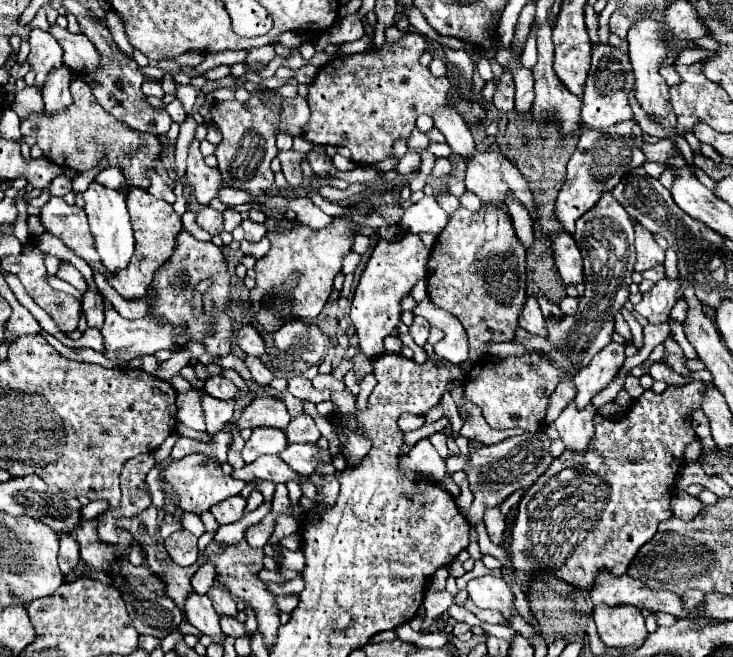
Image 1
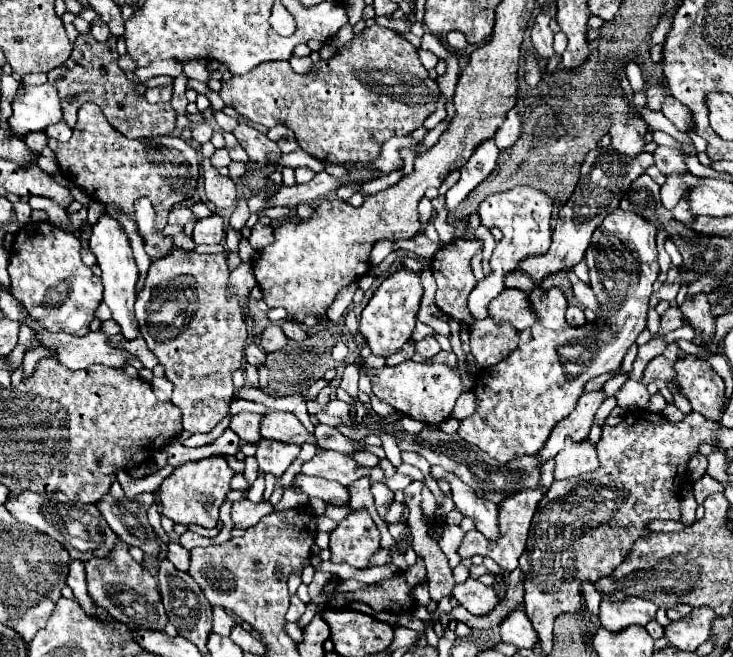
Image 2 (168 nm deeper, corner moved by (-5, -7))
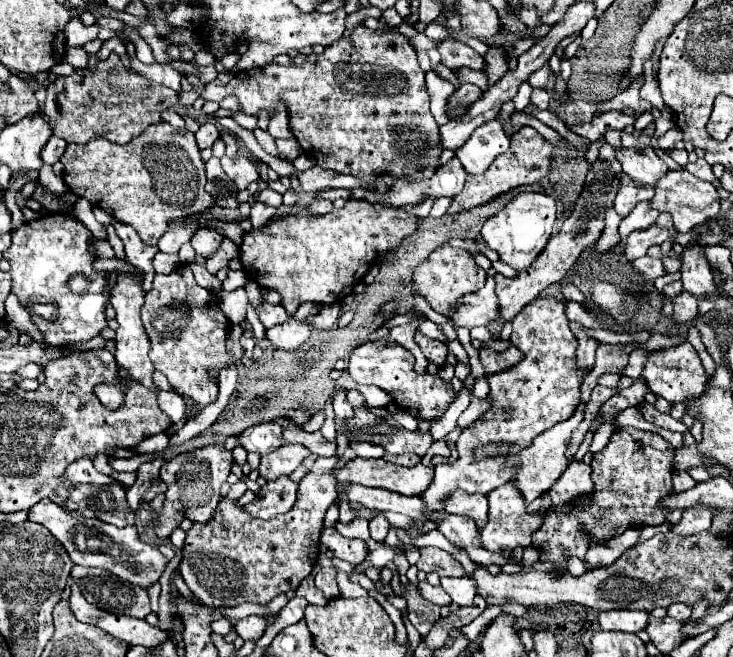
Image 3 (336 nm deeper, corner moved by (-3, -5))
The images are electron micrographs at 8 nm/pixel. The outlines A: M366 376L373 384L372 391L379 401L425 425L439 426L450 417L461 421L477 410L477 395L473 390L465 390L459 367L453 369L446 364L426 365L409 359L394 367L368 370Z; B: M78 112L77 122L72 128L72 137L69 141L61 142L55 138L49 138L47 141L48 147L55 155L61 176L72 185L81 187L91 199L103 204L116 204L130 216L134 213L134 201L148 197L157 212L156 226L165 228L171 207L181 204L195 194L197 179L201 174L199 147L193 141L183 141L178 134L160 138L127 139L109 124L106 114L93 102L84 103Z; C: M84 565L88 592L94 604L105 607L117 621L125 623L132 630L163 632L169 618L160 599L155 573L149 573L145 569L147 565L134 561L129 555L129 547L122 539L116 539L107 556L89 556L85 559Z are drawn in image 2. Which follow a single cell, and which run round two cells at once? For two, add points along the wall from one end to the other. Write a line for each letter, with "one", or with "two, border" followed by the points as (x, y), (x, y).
A: two, border (465, 391), (454, 401), (450, 416)
B: one
C: one

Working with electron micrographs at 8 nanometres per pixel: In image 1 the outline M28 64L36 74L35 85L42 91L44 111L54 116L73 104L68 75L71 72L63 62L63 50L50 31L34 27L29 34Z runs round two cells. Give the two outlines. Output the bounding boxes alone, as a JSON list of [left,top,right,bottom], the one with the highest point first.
[[28,27,64,90],[42,66,73,116]]

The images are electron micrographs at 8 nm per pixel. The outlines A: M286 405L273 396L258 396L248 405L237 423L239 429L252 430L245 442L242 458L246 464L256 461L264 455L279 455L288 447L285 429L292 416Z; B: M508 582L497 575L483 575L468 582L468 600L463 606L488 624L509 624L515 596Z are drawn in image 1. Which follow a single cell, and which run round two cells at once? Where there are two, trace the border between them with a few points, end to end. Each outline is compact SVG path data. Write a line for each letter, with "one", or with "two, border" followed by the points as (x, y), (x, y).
A: two, border (252, 430), (255, 427), (266, 426), (276, 427), (284, 431)
B: two, border (468, 599), (478, 607), (497, 609), (507, 619)

